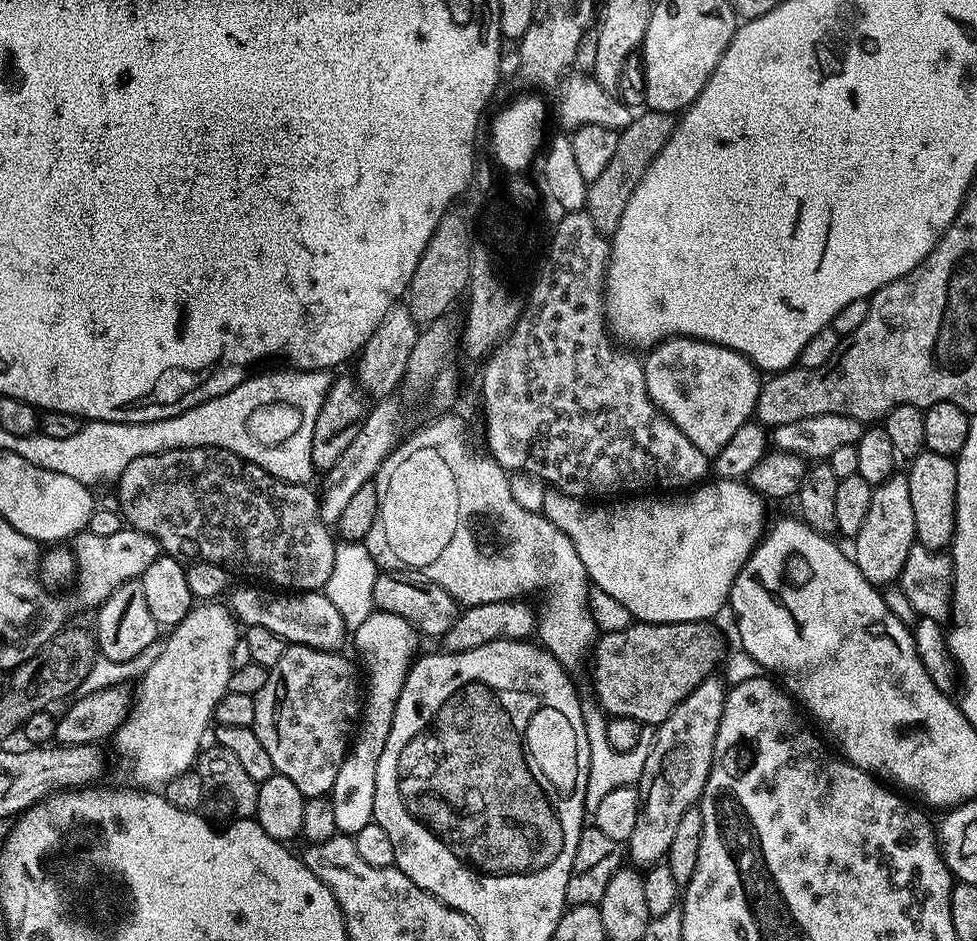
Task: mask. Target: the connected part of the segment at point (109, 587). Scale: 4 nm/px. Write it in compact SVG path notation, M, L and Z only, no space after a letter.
M127 526L120 528L118 534L110 534L110 538L98 538L85 530L71 541L70 549L76 557L76 600L89 610L99 608L119 584L139 580L146 566L162 555L159 542L150 534L142 534L136 528Z

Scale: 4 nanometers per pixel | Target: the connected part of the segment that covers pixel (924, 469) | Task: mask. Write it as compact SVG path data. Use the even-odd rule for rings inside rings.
M925 450L911 457L909 464L912 465L906 469L906 475L910 482L910 503L914 510L916 543L937 550L947 549L956 529L956 460Z

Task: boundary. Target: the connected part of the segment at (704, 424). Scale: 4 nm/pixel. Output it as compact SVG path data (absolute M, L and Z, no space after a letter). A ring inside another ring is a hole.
M674 336L655 345L643 357L642 363L644 373L646 374L646 390L650 394L654 406L658 406L658 410L662 410L662 414L666 414L666 418L670 418L670 422L674 422L674 426L678 426L678 430L682 430L682 434L686 434L686 438L690 438L690 442L694 442L694 446L698 446L698 450L702 450L709 458L715 458L722 450L722 446L726 446L726 442L730 442L730 438L734 438L734 433L738 431L738 426L747 424L753 419L756 403L758 402L758 394L760 393L762 376L756 365L751 364L742 354L738 354L729 348L723 348L721 344L711 344L705 340L693 340L690 336Z

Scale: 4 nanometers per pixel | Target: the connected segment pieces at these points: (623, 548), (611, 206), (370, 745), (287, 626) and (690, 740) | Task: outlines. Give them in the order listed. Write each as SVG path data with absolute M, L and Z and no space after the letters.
M712 478L691 490L685 491L683 494L636 494L631 498L616 498L611 502L596 502L593 503L596 504L593 508L588 504L591 503L574 496L568 496L564 492L548 490L548 493L544 496L542 514L566 533L570 542L574 542L574 550L578 550L578 558L582 558L582 566L586 566L589 581L599 591L610 594L610 598L614 598L614 602L626 606L626 610L630 610L633 621L642 624L673 624L674 622L694 622L695 620L711 621L716 618L712 616L718 615L723 608L725 611L732 594L732 584L738 578L742 566L748 561L750 554L760 543L766 531L766 523L764 524L765 497L753 490L743 479L721 480Z
M644 110L641 116L639 113L629 126L619 131L618 147L614 149L614 158L610 158L610 166L606 166L606 170L602 170L602 174L598 174L598 178L587 185L586 211L600 232L611 234L616 231L618 222L622 222L622 212L626 210L630 196L634 194L638 182L642 182L642 176L662 146L666 146L671 138L673 127L673 113Z
M374 610L362 626L354 630L356 652L364 659L366 676L366 695L362 700L362 711L354 729L354 735L344 756L342 766L338 766L338 778L330 799L334 802L334 826L337 833L355 837L358 830L373 823L374 814L374 774L378 774L378 758L382 758L382 749L386 747L386 738L390 738L390 725L394 723L394 706L402 694L406 674L412 669L412 661L417 659L417 629L412 623L398 614Z
M233 587L227 597L227 607L232 609L241 625L266 626L266 630L280 633L281 638L288 644L305 644L327 652L343 649L346 635L344 619L342 614L338 614L338 606L334 606L334 602L330 602L330 598L323 591L292 590L287 594L280 594L284 596L268 597L267 587L256 587L260 588Z
M716 678L706 679L655 729L652 749L646 758L646 770L642 770L638 785L638 822L634 822L634 834L630 834L626 842L627 859L635 867L647 870L653 864L661 863L667 857L682 814L697 807L712 769L714 742L718 722L722 722L725 695L725 685L720 685Z

